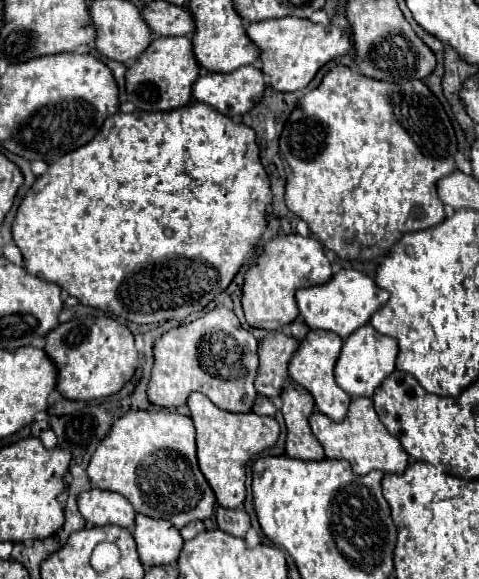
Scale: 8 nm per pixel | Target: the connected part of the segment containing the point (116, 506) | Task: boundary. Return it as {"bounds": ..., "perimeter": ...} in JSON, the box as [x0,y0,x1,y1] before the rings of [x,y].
{"bounds":[77,489,137,529],"perimeter":[[[101,489],[85,491],[79,495],[77,503],[81,515],[95,527],[117,525],[129,529],[133,527],[133,517],[137,515],[129,501],[125,501],[125,497],[111,491]]]}

